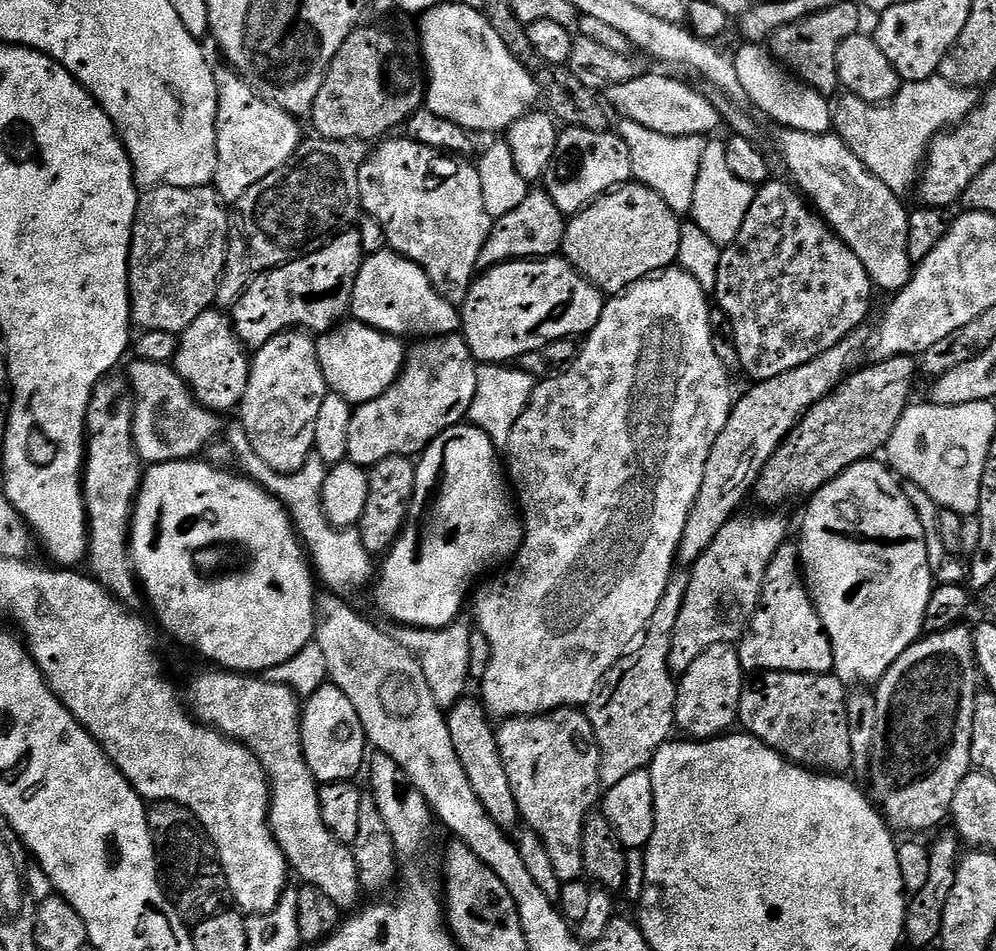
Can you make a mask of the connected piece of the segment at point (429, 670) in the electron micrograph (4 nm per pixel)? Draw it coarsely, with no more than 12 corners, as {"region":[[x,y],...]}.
{"region":[[471,619],[395,629],[441,709],[469,691]]}

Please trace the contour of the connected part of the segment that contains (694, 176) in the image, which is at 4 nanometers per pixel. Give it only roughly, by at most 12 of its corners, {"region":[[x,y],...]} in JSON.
{"region":[[621,119],[633,177],[691,213],[705,137]]}

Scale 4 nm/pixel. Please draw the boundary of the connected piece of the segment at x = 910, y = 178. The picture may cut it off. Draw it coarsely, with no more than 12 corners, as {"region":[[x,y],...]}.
{"region":[[939,74],[887,104],[839,97],[834,132],[890,191],[917,187],[973,89]]}

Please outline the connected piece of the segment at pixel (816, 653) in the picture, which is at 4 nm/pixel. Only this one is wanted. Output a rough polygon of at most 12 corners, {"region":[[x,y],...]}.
{"region":[[785,542],[738,641],[745,673],[833,671]]}

